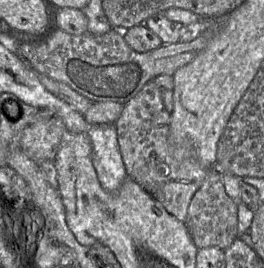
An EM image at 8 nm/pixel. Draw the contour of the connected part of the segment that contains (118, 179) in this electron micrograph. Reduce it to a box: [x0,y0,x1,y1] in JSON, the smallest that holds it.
[87,125,127,192]

